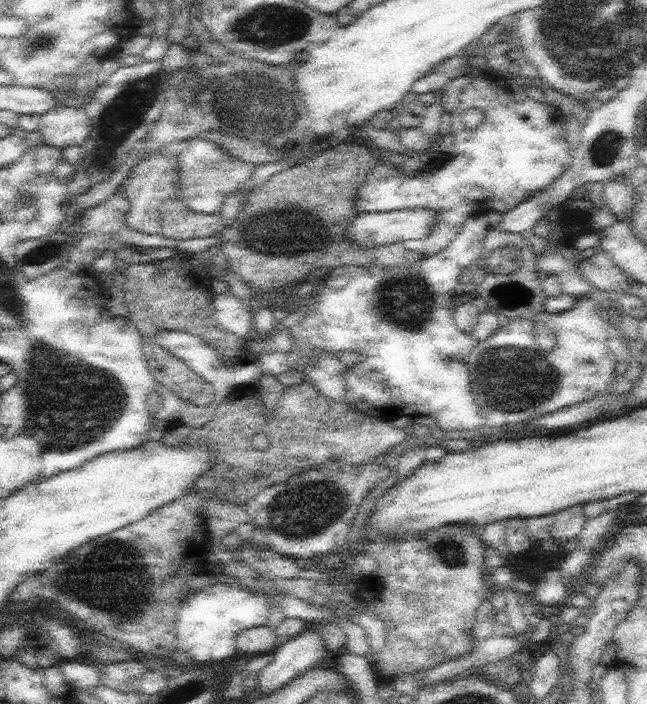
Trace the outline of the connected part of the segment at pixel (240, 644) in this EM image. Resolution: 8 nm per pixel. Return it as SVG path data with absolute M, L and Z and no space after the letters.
M267 624L265 626L255 626L247 628L237 634L235 638L235 656L263 656L263 654L273 654L281 644L281 638L271 630Z

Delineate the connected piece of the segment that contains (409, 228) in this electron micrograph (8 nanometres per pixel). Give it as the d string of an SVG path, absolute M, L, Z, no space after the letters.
M405 208L405 210L395 210L395 212L365 212L365 214L355 216L351 220L351 224L347 226L347 240L361 246L361 248L419 240L419 238L429 236L437 218L439 216L429 208L411 208L411 210Z

